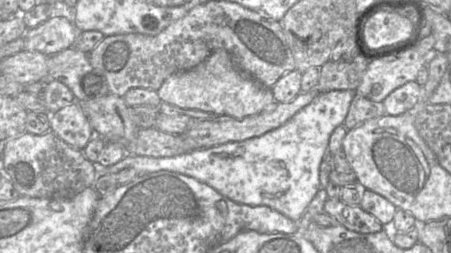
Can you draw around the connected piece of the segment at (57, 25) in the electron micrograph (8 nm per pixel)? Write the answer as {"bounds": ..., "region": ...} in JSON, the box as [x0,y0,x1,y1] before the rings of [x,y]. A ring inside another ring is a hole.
{"bounds":[24,16,78,56],"region":[[[52,16],[24,34],[24,50],[38,51],[47,56],[73,46],[78,30],[65,17]]]}

